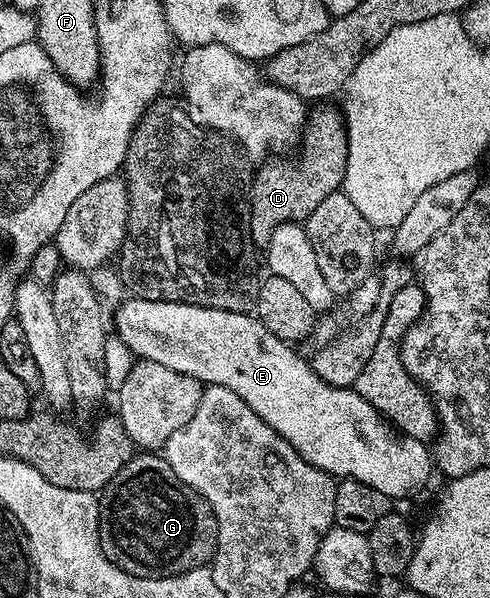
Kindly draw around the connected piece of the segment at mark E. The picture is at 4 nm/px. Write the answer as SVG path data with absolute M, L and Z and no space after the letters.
M128 297L116 311L115 334L133 356L158 361L158 365L166 365L166 369L174 369L174 373L186 373L186 377L194 377L202 385L225 387L230 393L238 393L238 397L242 397L242 401L246 401L246 405L250 405L250 409L254 409L254 413L258 413L258 417L262 417L262 421L266 421L266 425L281 435L303 459L337 480L357 479L362 485L378 489L378 493L386 493L388 499L399 501L418 494L424 482L434 475L433 456L421 440L392 439L393 428L366 397L353 388L331 387L322 381L307 358L299 359L289 344L274 337L274 333L266 330L251 314Z

